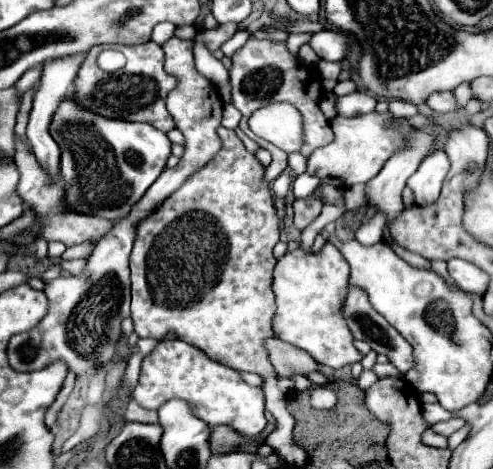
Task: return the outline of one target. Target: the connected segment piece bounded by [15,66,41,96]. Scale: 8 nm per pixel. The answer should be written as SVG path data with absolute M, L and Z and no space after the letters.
M37 66L37 68L33 68L33 70L25 72L25 74L21 76L21 80L15 84L15 86L19 88L19 96L21 96L27 88L31 88L31 86L39 80L39 76L41 76L41 66Z

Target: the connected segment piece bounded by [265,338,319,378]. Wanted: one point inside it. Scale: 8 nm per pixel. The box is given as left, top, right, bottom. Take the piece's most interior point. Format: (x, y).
(288, 360)

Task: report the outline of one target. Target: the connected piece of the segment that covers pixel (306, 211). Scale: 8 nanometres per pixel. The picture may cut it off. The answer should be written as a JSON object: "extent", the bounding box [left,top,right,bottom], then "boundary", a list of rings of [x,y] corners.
{"extent":[293,196,323,230],"boundary":[[[307,196],[307,198],[295,200],[293,202],[293,210],[295,210],[293,224],[295,224],[295,228],[303,230],[305,226],[309,226],[321,214],[321,208],[323,208],[323,202],[317,196]]]}

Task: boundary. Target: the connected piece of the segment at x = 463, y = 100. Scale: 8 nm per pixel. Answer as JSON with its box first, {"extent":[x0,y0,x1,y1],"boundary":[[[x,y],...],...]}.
{"extent":[453,82,473,108],"boundary":[[[471,82],[467,84],[461,84],[459,88],[453,90],[453,94],[457,96],[457,102],[459,102],[459,108],[465,108],[465,104],[473,98],[473,92],[471,92]]]}

